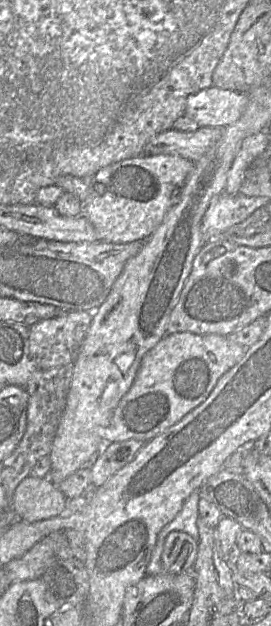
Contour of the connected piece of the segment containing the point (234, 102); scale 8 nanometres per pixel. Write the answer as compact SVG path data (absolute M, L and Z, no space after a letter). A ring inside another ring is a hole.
M211 86L188 96L185 115L199 127L225 128L235 123L248 104L248 93Z

